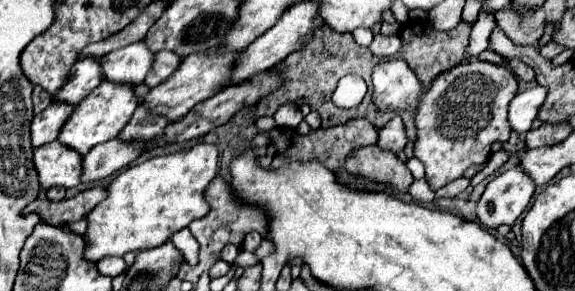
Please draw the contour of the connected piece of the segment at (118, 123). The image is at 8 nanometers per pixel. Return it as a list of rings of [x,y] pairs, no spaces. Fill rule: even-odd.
[[[102,81],[88,97],[84,97],[84,101],[80,101],[74,107],[72,115],[60,129],[58,141],[78,151],[80,155],[86,155],[94,145],[114,139],[120,133],[120,129],[124,129],[136,107],[138,107],[138,97],[134,95],[132,85],[112,85],[108,81]]]

